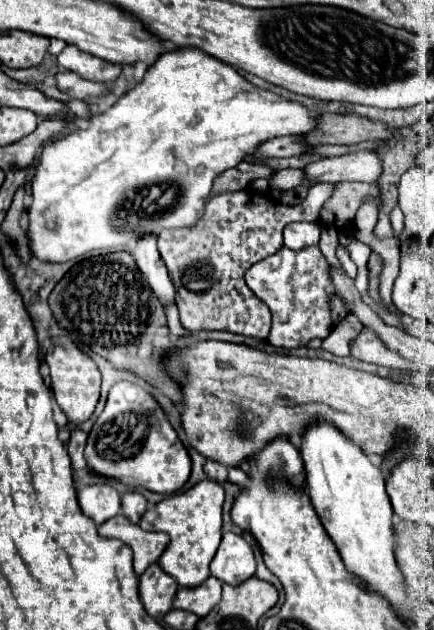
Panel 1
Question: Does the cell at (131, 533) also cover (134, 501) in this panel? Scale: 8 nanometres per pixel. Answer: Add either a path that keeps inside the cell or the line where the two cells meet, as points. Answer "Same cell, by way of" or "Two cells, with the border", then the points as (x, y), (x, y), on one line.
Two cells, with the border (121, 513), (127, 517), (127, 520), (129, 520), (129, 522), (132, 522), (133, 524), (138, 524)

